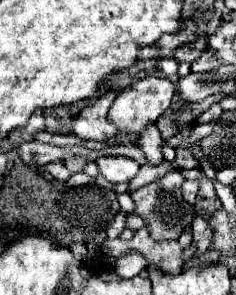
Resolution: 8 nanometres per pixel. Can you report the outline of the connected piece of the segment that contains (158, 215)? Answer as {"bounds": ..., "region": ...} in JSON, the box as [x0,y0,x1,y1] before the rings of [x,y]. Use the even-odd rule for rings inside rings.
{"bounds":[132,171,188,239],"region":[[[168,171],[162,179],[132,193],[136,213],[146,219],[154,239],[178,239],[188,225],[176,225],[176,211],[184,205],[178,185],[178,171]]]}

